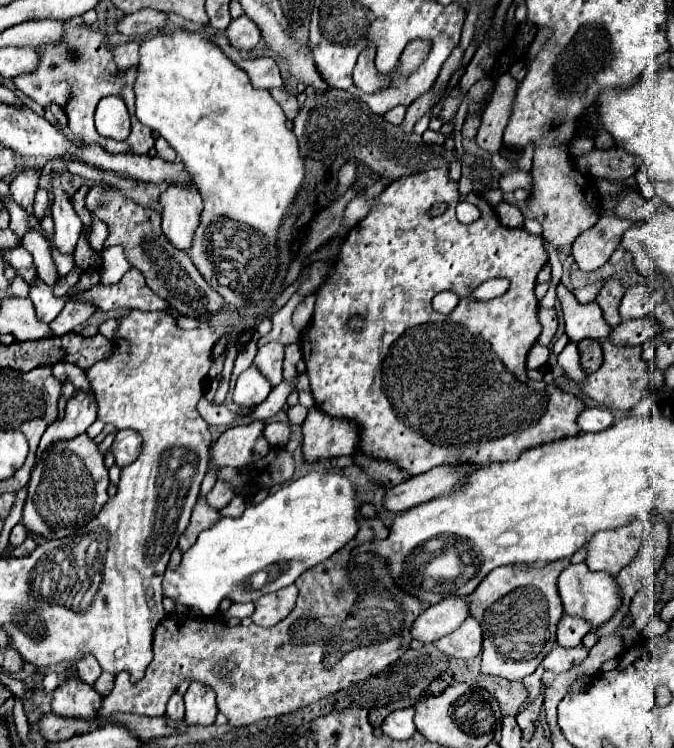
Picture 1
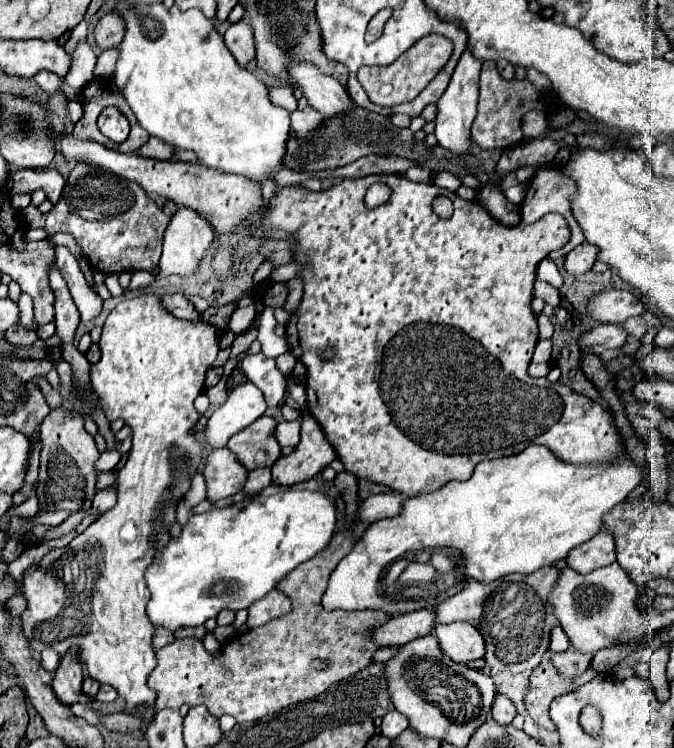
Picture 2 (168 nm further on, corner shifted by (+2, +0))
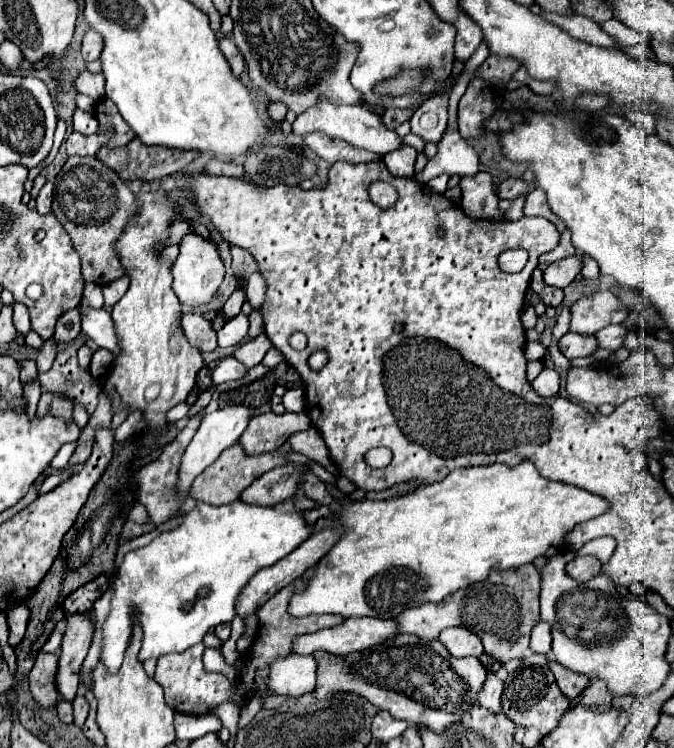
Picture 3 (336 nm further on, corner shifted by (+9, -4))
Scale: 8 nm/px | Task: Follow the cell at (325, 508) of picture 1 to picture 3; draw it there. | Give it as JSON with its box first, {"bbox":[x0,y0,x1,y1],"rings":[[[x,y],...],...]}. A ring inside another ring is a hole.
{"bbox":[99,501,309,673],"rings":[[[199,501],[193,511],[189,511],[179,527],[171,531],[161,531],[149,545],[133,549],[125,553],[123,563],[113,581],[113,597],[111,597],[111,611],[103,623],[103,647],[99,661],[111,671],[117,673],[125,649],[131,641],[131,631],[135,619],[143,629],[143,645],[139,651],[139,661],[147,661],[149,657],[159,659],[161,655],[185,651],[191,645],[199,643],[205,633],[219,625],[231,623],[235,617],[235,597],[239,591],[249,583],[249,579],[263,567],[275,565],[279,559],[289,555],[309,537],[309,527],[299,513],[283,513],[277,507],[259,507],[247,505],[243,501],[233,501],[229,505],[209,505]]]}

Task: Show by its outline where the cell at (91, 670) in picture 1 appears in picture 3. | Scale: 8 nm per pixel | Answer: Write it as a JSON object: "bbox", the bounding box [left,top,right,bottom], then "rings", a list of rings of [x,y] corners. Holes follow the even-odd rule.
{"bbox":[73,697,89,725],"rings":[[[75,697],[75,701],[73,701],[73,709],[75,709],[75,725],[83,725],[85,723],[85,719],[87,719],[87,713],[89,713],[89,703],[87,703],[87,699],[85,697]]]}

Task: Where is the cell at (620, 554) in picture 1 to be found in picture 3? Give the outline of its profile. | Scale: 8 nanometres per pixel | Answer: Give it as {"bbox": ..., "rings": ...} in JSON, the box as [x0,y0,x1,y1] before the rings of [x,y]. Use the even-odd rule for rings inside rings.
{"bbox":[565,555,601,581],"rings":[[[575,555],[575,559],[567,563],[565,571],[575,581],[589,581],[591,577],[595,577],[601,571],[601,561],[597,557],[593,557],[593,555],[585,555],[585,557]]]}

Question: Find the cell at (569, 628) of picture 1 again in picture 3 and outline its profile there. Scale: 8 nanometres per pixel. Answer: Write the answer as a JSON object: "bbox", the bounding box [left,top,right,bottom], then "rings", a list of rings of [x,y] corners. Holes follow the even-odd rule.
{"bbox":[531,621,551,653],"rings":[[[539,621],[531,631],[531,651],[533,653],[549,653],[551,651],[551,627],[545,621]]]}

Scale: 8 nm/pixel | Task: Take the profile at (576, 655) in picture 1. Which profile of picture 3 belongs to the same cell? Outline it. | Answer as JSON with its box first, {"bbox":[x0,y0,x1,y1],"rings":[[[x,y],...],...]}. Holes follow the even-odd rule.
{"bbox":[551,661,589,699],"rings":[[[551,661],[551,671],[557,679],[557,685],[559,689],[563,691],[563,695],[567,699],[575,699],[583,693],[583,689],[589,685],[589,679],[585,675],[579,675],[579,673],[571,673],[569,669],[565,669],[563,665],[559,665],[557,661]]]}

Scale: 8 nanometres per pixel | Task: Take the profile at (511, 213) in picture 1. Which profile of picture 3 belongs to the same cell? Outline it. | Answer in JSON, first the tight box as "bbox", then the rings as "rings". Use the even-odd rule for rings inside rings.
{"bbox":[459,171,503,219],"rings":[[[481,171],[471,177],[461,177],[459,187],[463,191],[461,209],[471,219],[503,219],[503,213],[497,209],[499,197],[489,173]]]}

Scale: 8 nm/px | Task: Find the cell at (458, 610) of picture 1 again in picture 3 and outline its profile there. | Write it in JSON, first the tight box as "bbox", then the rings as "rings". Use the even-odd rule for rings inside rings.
{"bbox":[293,617,397,655],"rings":[[[349,617],[343,623],[323,629],[323,631],[315,631],[315,633],[307,633],[307,635],[299,635],[293,641],[293,651],[297,655],[311,655],[317,649],[335,653],[335,655],[347,655],[347,653],[355,653],[355,651],[365,651],[377,645],[383,645],[387,639],[395,637],[397,633],[397,623],[395,619],[377,619],[377,617]]]}

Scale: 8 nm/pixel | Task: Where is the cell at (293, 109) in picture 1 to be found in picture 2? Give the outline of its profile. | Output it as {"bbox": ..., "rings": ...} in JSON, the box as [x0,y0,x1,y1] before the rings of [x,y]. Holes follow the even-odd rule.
{"bbox":[290,109,322,135],"rings":[[[296,109],[290,113],[290,121],[292,121],[292,131],[298,135],[306,135],[308,131],[316,129],[322,123],[322,113],[318,113],[316,109]]]}

